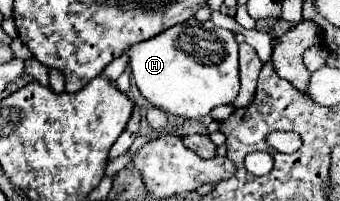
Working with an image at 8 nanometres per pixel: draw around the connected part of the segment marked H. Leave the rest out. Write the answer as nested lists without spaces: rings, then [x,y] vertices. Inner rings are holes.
[[[196,18],[186,20],[184,24],[176,24],[160,32],[160,36],[152,36],[140,44],[132,44],[126,54],[130,58],[128,66],[132,70],[134,82],[142,96],[156,108],[174,116],[204,118],[212,108],[230,104],[238,96],[238,42],[234,40],[234,34],[230,30],[224,30],[212,22],[198,22]]]

